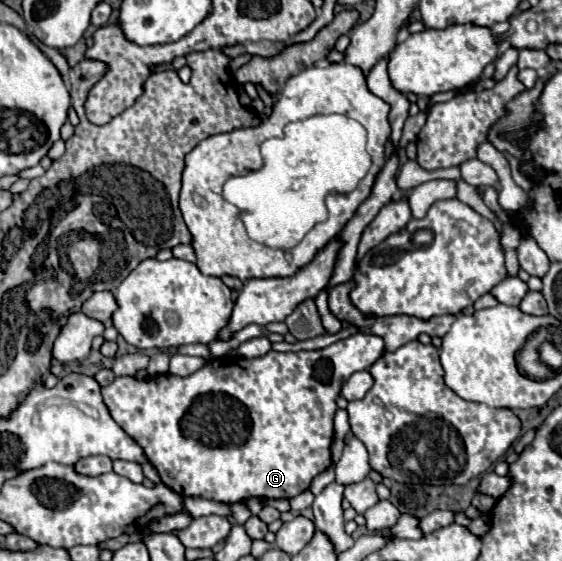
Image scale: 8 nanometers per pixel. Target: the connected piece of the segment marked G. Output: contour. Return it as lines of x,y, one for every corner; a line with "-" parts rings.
356,333
318,351
270,351
258,359
218,357
188,377
158,375
148,381
116,377
102,389
102,397
112,419
144,449
162,483
178,495
224,503
248,497
292,499
306,491
312,479
332,465
332,421
338,409
336,397
340,393
340,383
356,371
368,369
384,353
384,339

